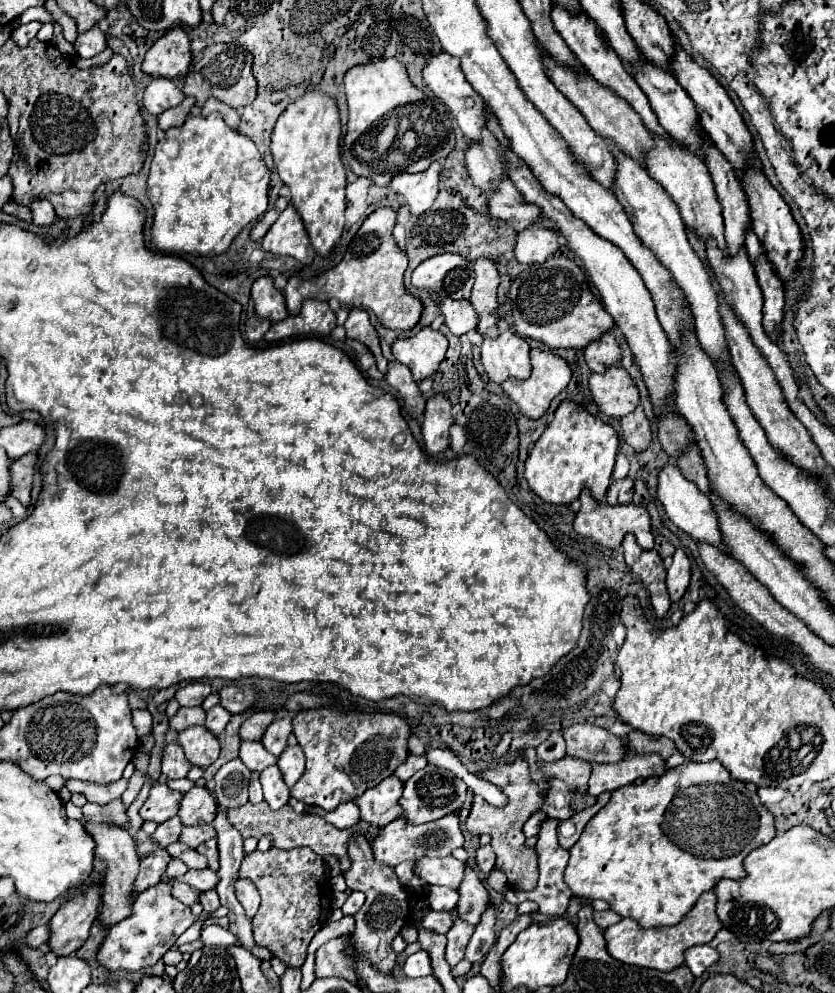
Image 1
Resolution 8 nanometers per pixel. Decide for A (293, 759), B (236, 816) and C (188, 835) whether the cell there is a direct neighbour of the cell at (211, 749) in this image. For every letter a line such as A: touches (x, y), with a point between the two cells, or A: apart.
A: apart
B: apart
C: apart

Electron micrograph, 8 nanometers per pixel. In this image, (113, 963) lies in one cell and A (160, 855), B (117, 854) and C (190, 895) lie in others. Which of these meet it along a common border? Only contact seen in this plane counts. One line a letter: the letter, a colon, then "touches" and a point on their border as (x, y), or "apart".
A: touches (147, 888)
B: touches (124, 917)
C: touches (173, 895)

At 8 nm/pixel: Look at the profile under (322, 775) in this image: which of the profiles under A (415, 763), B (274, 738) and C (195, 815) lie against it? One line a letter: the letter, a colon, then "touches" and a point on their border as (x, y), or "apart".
A: touches (402, 763)
B: touches (291, 722)
C: apart

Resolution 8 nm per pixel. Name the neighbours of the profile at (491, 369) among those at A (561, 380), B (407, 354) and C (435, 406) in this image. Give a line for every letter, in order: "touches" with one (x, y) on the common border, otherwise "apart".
A: touches (526, 377)
B: apart
C: apart

